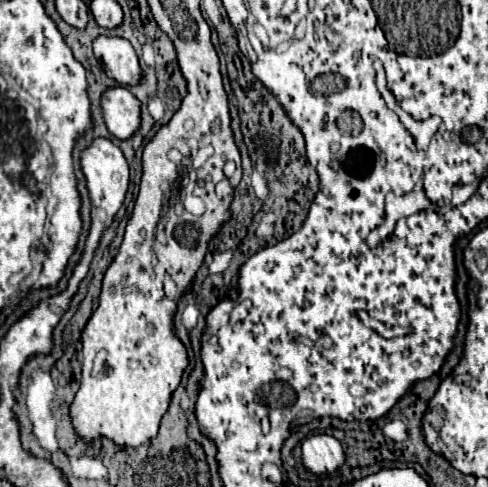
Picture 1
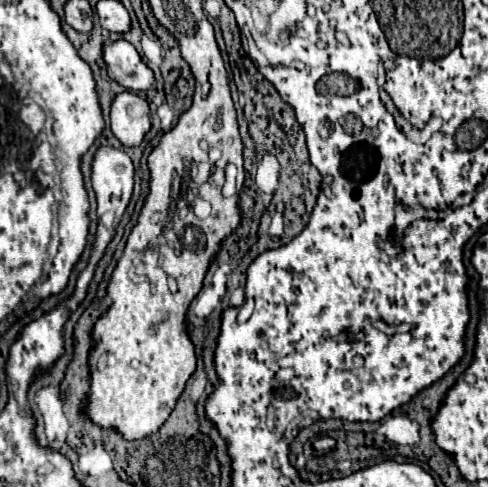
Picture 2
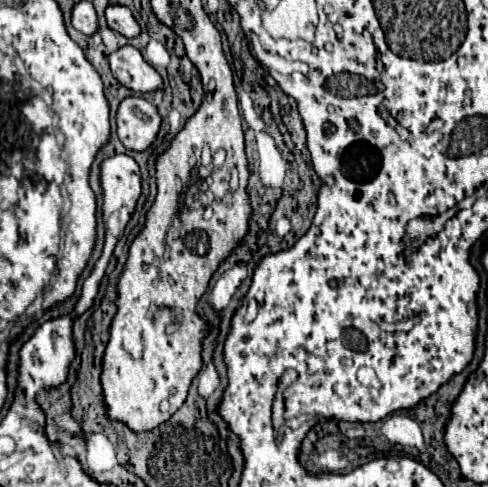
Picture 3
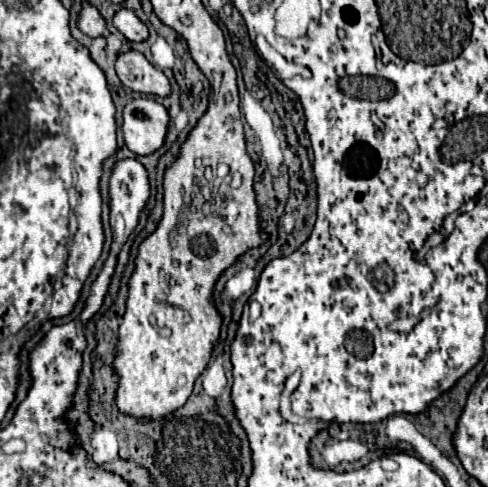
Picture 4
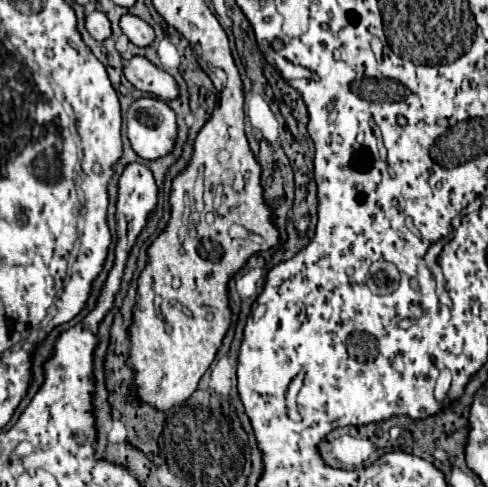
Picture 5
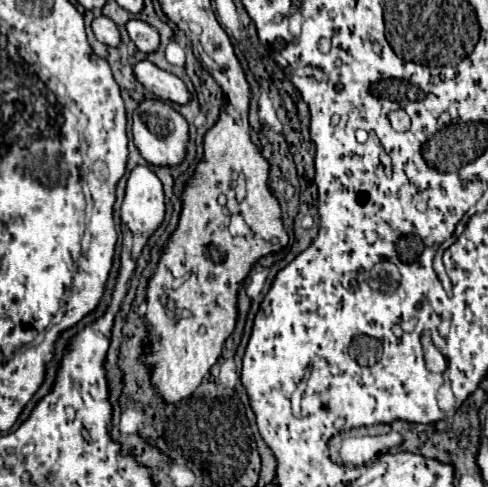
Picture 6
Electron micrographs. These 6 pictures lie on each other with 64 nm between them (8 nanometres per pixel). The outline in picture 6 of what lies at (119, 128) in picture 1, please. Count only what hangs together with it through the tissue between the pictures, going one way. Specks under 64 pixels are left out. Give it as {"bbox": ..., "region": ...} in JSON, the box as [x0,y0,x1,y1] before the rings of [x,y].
{"bbox":[132,98,190,168],"region":[[[158,98],[146,100],[144,104],[140,104],[136,108],[136,112],[132,114],[132,136],[134,136],[134,144],[138,146],[140,154],[152,166],[176,168],[186,158],[186,146],[188,146],[188,138],[190,138],[188,122],[180,112],[172,110],[170,104],[158,100]]]}

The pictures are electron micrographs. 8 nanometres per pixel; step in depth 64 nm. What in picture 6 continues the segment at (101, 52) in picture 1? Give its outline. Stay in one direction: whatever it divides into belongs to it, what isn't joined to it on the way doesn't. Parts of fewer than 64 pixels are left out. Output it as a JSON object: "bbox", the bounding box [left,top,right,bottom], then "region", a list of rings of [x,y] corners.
{"bbox":[134,60,192,104],"region":[[[148,60],[136,64],[134,72],[136,78],[144,84],[144,88],[148,88],[160,100],[174,102],[174,104],[188,104],[192,100],[190,90],[178,76],[154,66]]]}

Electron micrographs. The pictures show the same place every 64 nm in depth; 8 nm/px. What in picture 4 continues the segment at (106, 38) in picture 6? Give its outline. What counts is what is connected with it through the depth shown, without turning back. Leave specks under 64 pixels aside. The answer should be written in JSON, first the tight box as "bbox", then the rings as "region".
{"bbox":[78,6,106,38],"region":[[[84,6],[78,16],[78,28],[90,38],[98,38],[106,32],[106,20],[94,6]]]}

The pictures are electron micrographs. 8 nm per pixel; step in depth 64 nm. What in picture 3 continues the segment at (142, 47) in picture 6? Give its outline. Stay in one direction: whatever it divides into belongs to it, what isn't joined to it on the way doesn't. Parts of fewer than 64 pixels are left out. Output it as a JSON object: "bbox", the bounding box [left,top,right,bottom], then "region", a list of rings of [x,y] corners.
{"bbox":[106,6,142,38],"region":[[[108,6],[106,8],[106,20],[108,20],[108,26],[120,34],[124,34],[126,38],[134,38],[134,36],[140,36],[142,28],[140,24],[134,20],[132,12],[126,8],[126,6]]]}

